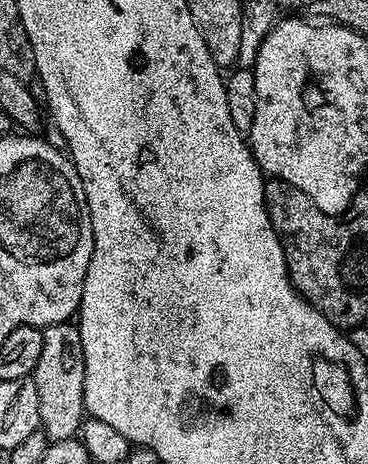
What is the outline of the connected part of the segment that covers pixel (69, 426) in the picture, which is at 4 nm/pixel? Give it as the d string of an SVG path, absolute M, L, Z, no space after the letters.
M77 323L49 324L42 329L44 347L40 350L40 362L36 362L32 378L36 382L36 394L40 394L40 430L47 441L72 440L79 435L84 417L87 415L84 402L84 342L80 342Z

